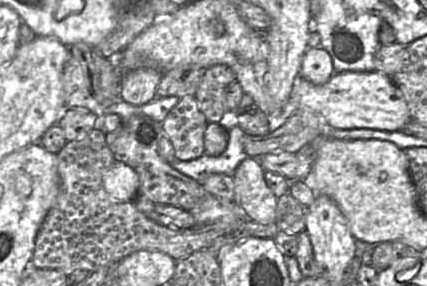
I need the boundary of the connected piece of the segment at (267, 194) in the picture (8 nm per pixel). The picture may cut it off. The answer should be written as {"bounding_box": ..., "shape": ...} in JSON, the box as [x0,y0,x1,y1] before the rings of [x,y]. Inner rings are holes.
{"bounding_box":[235,158,278,224],"shape":[[[259,158],[245,159],[235,170],[235,202],[243,208],[248,218],[261,224],[276,222],[278,198],[265,181],[265,170]]]}

